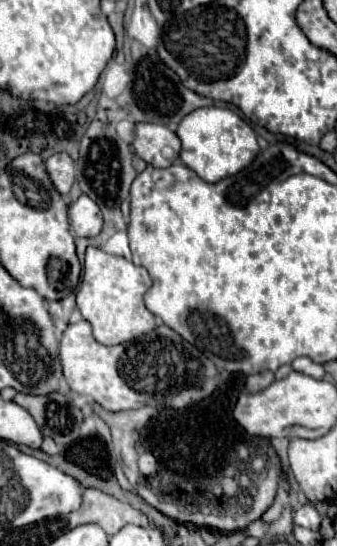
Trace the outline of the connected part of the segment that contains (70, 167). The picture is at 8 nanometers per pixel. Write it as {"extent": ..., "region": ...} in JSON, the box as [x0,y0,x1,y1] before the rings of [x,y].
{"extent":[46,152,74,196],"region":[[[66,152],[52,154],[46,160],[46,170],[48,170],[54,186],[58,188],[58,192],[62,196],[68,194],[72,184],[74,184],[74,160]]]}

